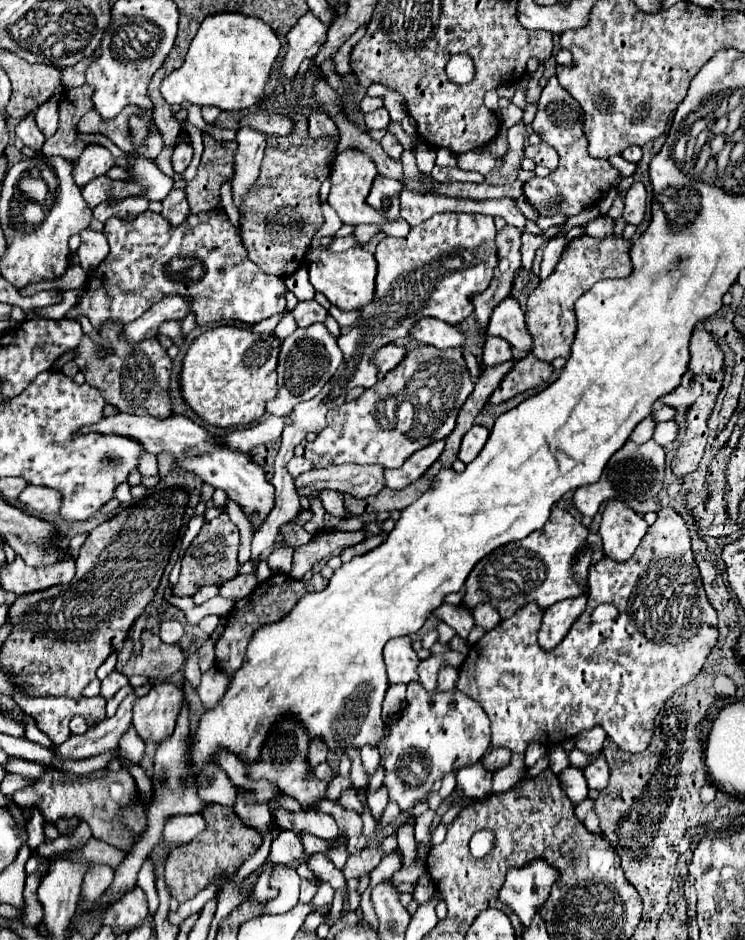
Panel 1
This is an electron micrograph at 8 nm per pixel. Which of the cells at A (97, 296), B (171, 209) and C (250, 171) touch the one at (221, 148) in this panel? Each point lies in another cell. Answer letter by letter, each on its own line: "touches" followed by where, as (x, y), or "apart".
A: touches (204, 211)
B: touches (186, 201)
C: touches (234, 160)

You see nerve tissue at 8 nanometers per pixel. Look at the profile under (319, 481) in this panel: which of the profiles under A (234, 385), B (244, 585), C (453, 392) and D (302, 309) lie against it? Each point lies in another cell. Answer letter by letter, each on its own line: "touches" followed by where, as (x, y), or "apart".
A: apart
B: apart
C: touches (349, 463)
D: apart

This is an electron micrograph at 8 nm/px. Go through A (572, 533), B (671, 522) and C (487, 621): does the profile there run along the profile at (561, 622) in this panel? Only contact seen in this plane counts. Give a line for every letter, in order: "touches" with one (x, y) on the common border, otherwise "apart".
A: touches (565, 599)
B: touches (566, 632)
C: apart

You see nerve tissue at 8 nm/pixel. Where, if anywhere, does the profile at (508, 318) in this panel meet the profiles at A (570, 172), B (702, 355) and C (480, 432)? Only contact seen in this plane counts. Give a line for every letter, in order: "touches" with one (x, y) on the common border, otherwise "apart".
A: apart
B: apart
C: apart

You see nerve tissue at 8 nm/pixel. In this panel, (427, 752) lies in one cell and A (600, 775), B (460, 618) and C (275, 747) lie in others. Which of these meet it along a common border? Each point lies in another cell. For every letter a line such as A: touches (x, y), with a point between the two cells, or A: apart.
A: apart
B: apart
C: apart

